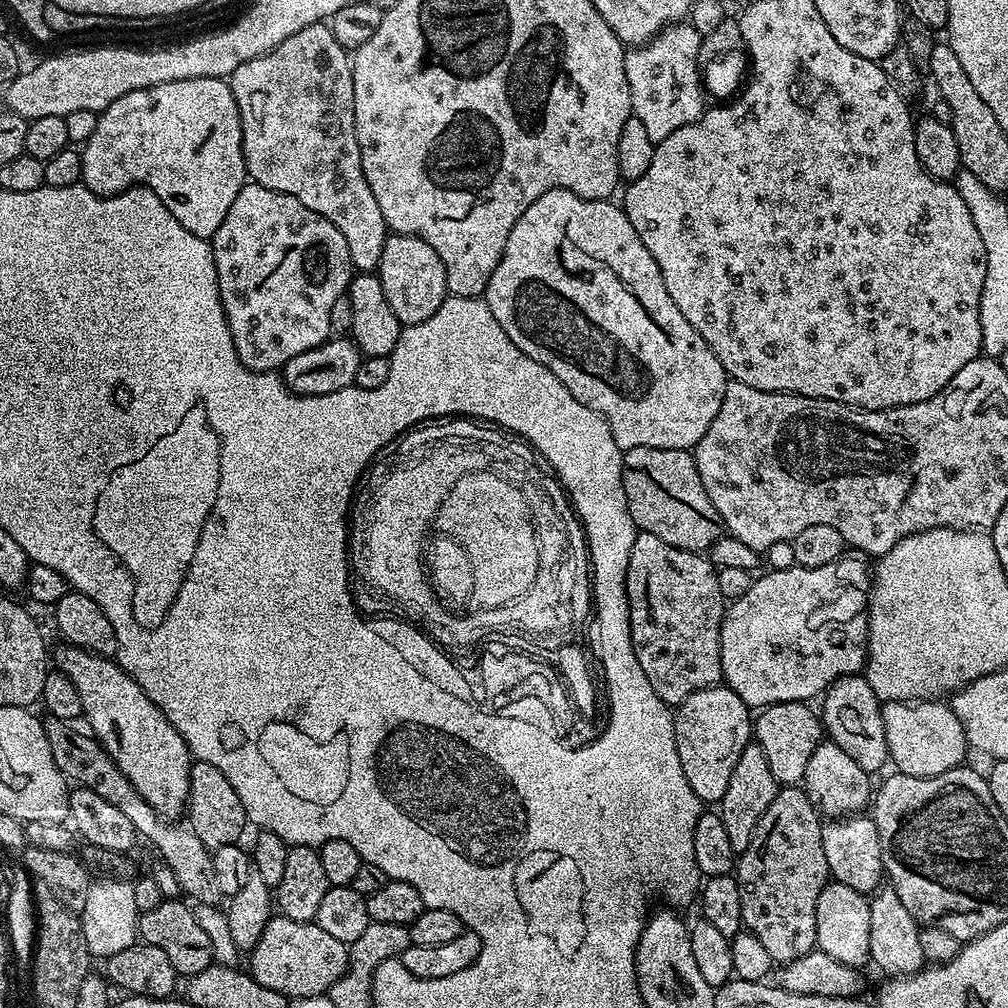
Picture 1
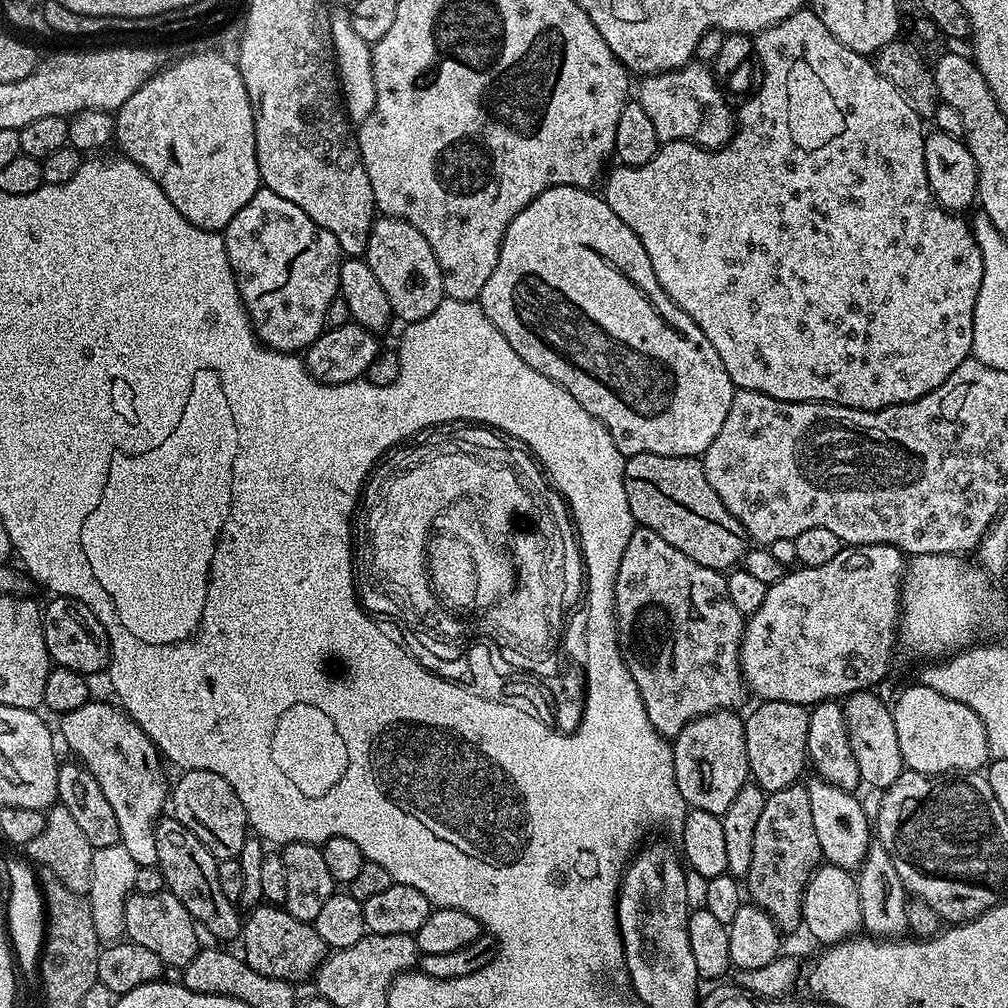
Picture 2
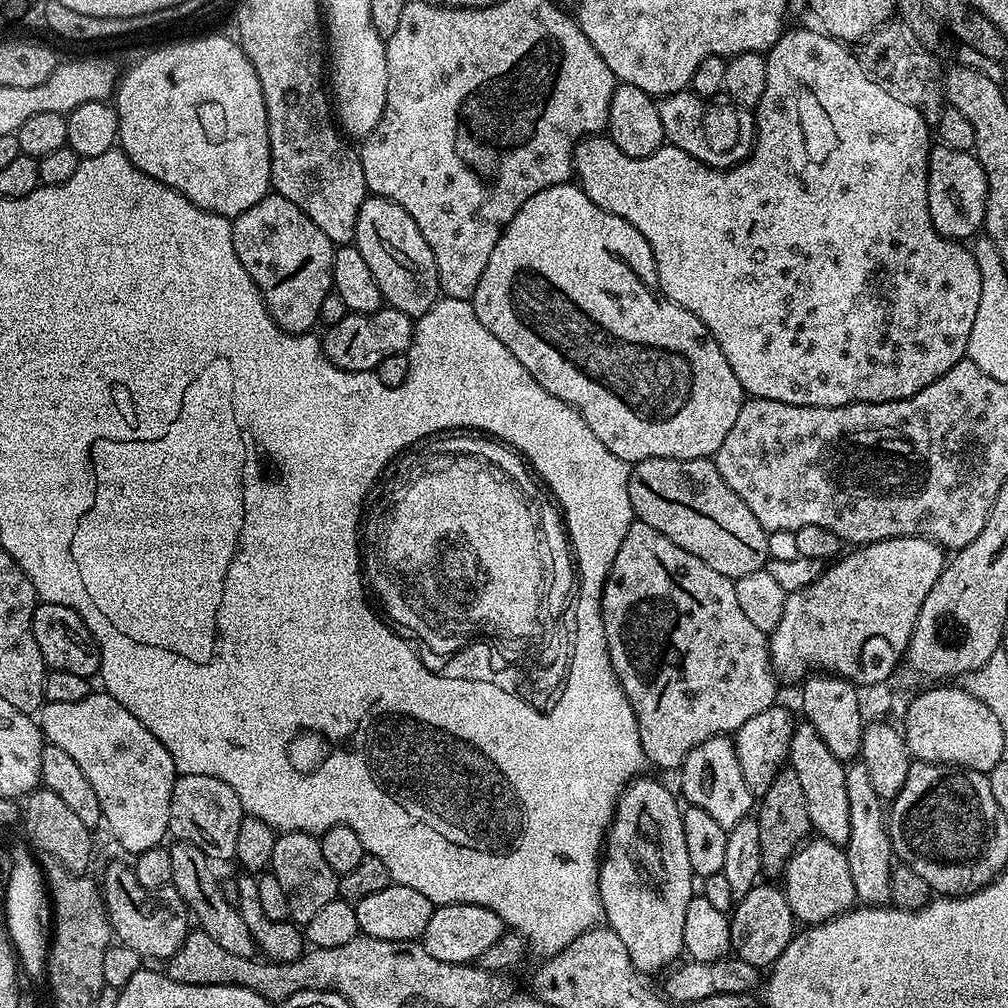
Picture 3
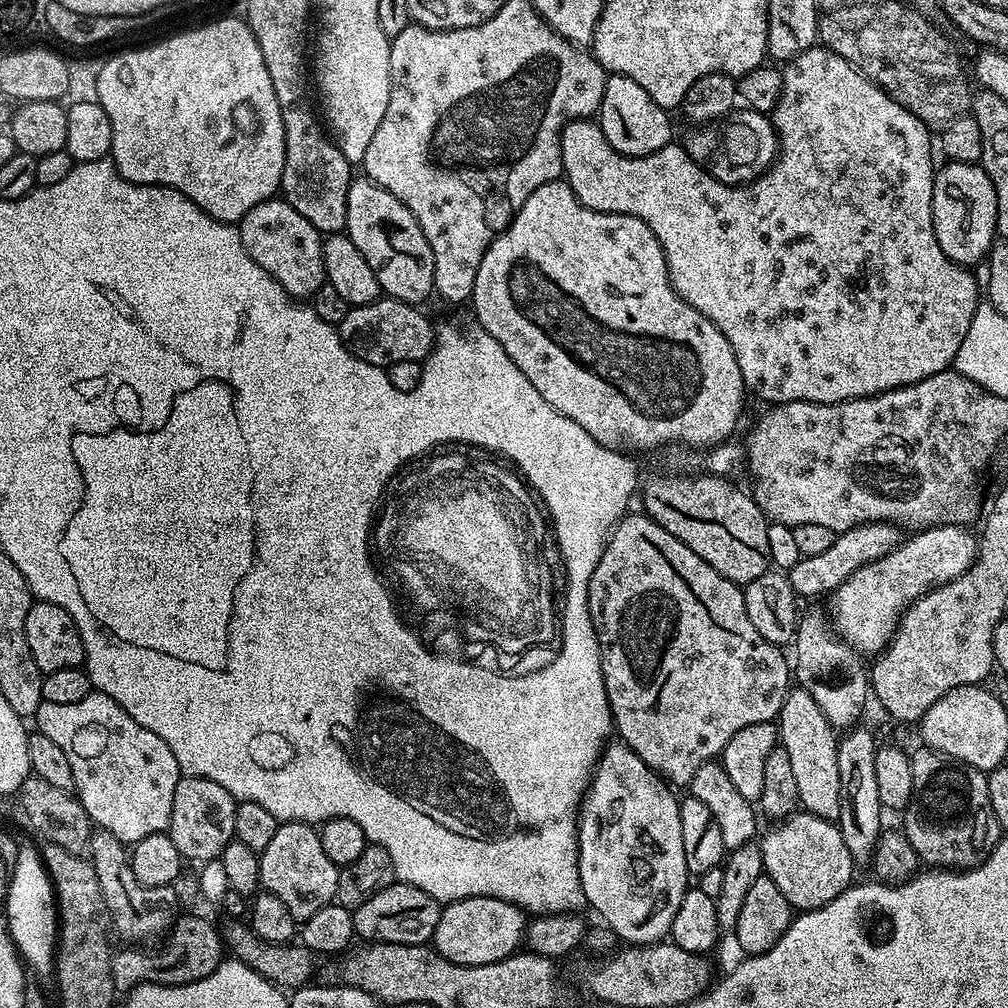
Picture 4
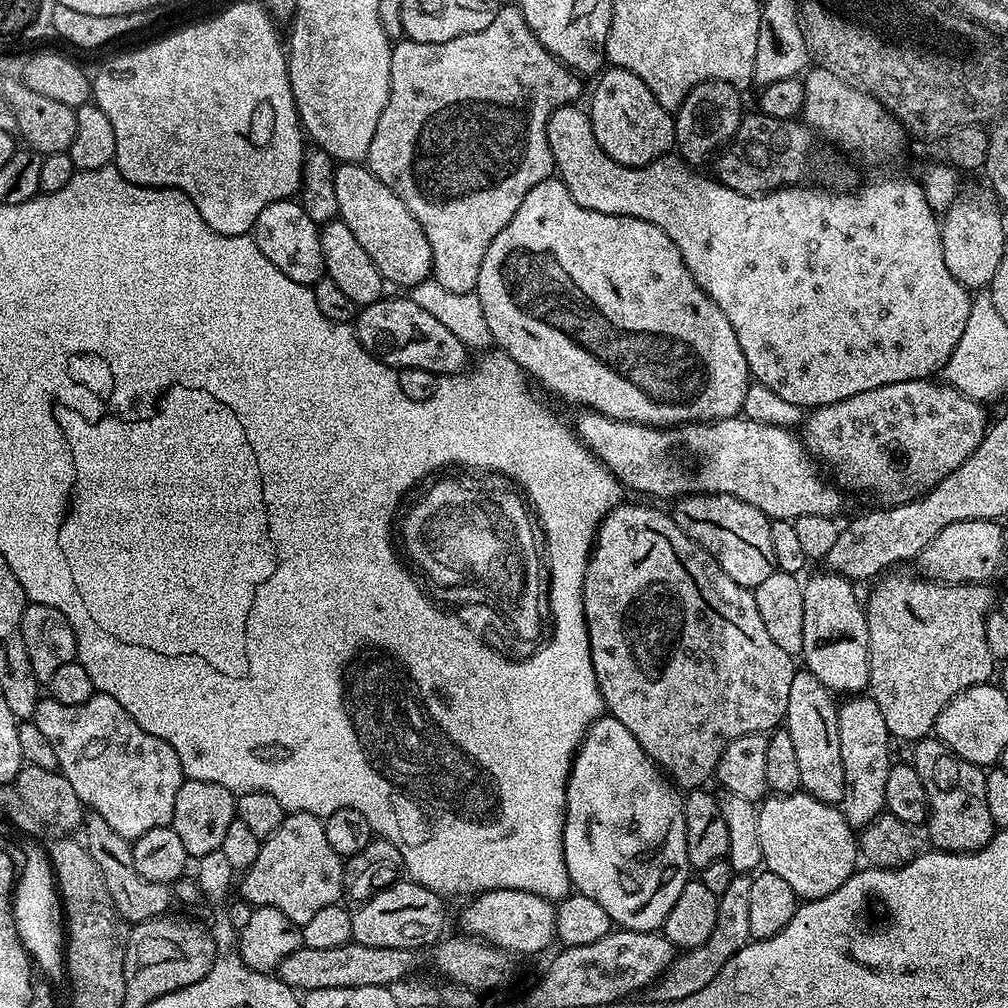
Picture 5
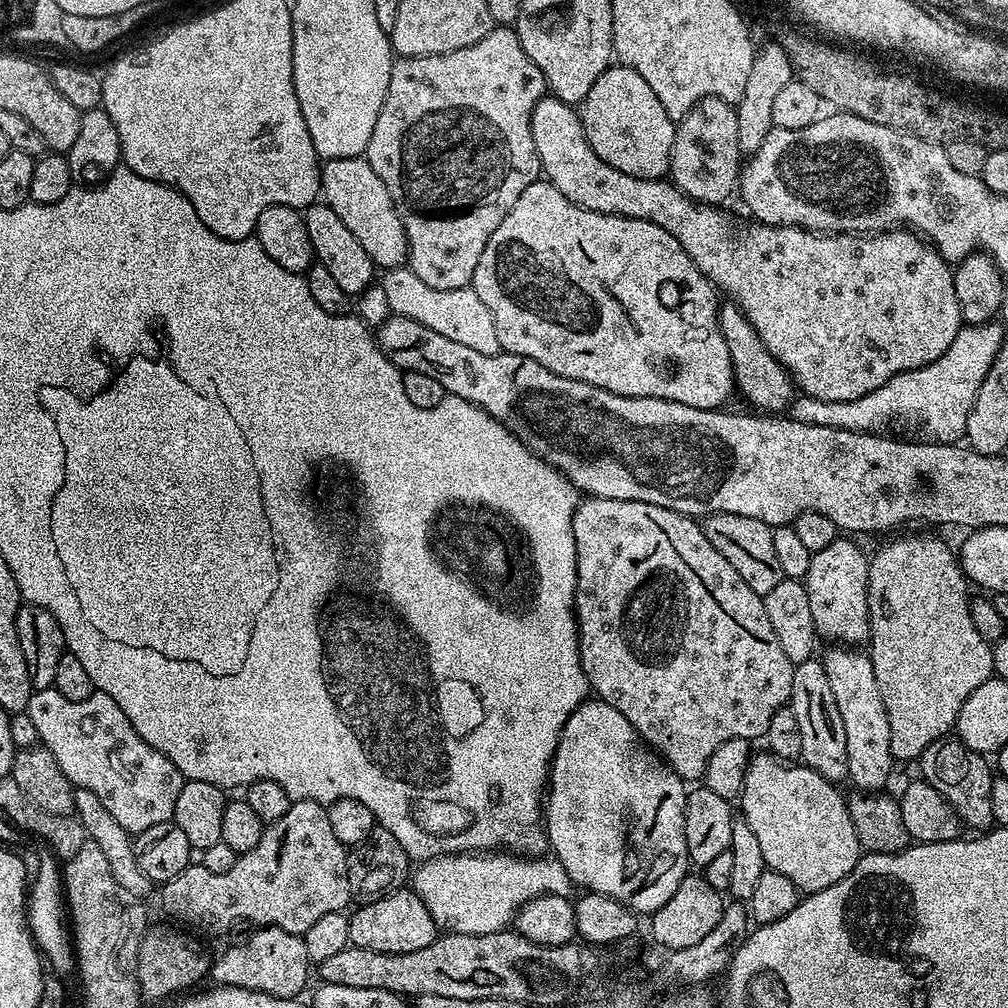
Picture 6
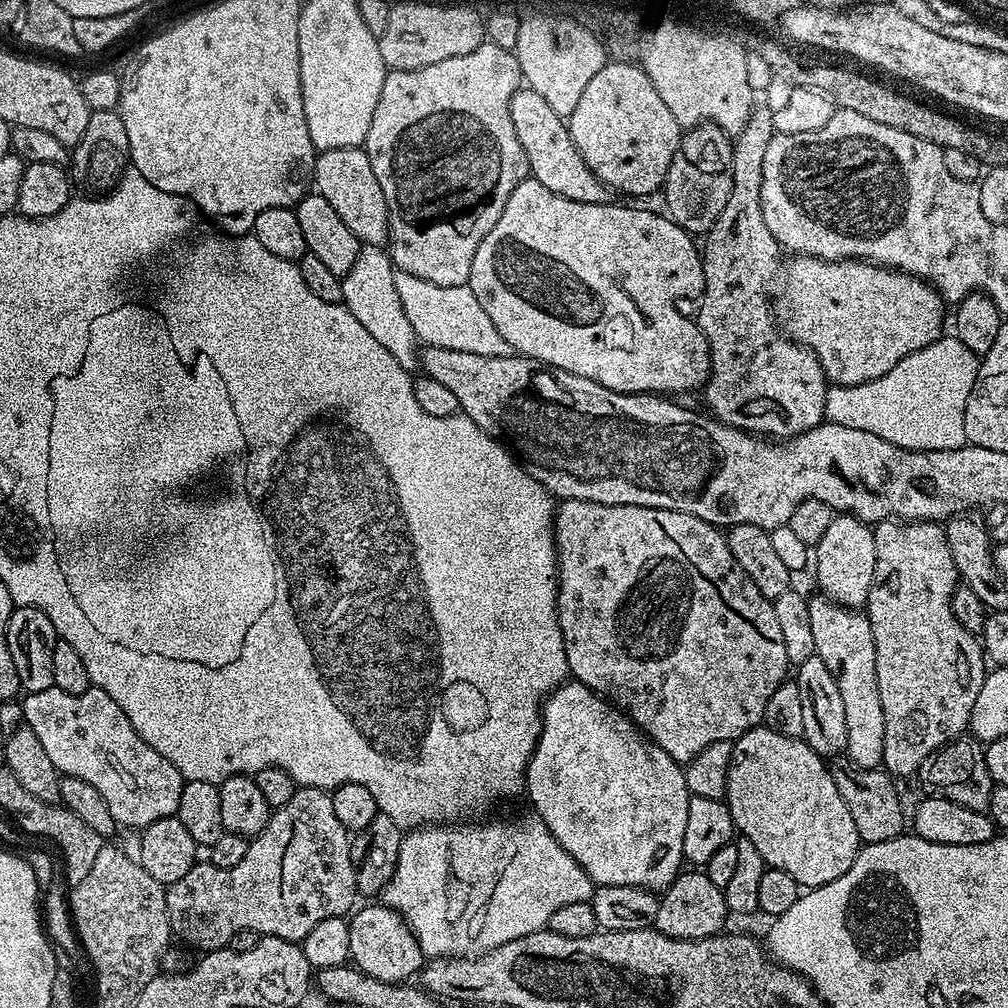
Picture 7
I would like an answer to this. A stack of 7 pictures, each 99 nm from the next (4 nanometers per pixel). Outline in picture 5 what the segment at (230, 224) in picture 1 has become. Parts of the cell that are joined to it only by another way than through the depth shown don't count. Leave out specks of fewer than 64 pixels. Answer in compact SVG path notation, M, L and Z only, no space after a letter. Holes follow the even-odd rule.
M295 199L279 200L266 206L266 210L258 214L250 235L258 250L262 250L262 254L270 258L270 262L274 262L274 266L278 266L286 278L294 278L294 282L309 286L325 279L320 228Z

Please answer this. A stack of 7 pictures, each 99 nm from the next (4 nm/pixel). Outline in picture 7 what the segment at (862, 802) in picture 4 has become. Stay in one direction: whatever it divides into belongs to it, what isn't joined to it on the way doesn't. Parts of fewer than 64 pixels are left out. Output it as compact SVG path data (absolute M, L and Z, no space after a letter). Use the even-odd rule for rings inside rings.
M823 594L808 600L810 626L814 633L815 656L826 662L834 682L838 682L838 694L842 694L842 707L846 713L846 756L860 768L879 768L884 762L884 735L886 718L882 718L882 698L878 695L878 670L874 658L874 634L863 611L843 608Z

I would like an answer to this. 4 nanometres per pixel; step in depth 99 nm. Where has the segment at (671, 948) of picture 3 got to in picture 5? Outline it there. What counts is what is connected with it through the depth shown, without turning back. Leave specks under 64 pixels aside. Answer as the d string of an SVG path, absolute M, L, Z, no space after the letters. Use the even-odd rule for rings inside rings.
M604 714L595 720L572 757L564 811L564 861L572 888L581 896L594 898L610 914L617 929L630 932L663 929L666 914L670 914L678 894L682 894L682 886L690 879L684 801L673 781L638 746L634 734L614 717Z

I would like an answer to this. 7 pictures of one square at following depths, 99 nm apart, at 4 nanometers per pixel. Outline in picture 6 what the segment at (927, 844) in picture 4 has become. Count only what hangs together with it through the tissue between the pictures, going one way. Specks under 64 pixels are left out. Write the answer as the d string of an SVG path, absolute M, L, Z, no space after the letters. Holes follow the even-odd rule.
M945 738L930 742L930 746L926 746L926 750L918 757L919 764L919 775L930 786L934 786L934 790L938 790L938 794L942 794L950 806L954 806L960 815L961 825L968 827L969 824L976 828L972 830L988 830L993 827L990 786L994 768L987 755L970 750L959 738Z

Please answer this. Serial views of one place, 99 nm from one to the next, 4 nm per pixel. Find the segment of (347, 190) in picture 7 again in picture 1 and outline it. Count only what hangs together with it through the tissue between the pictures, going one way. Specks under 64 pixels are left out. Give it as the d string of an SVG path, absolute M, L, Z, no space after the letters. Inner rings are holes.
M389 235L382 250L378 275L382 290L386 290L386 302L390 302L390 310L394 310L404 326L426 322L426 318L430 318L430 314L442 306L444 297L449 295L442 258L438 258L432 247L416 236Z

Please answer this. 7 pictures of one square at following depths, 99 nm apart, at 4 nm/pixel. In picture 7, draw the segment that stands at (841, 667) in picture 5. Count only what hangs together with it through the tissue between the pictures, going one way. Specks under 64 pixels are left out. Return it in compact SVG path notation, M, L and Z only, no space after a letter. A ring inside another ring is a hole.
M847 514L833 515L822 542L814 545L816 584L821 593L843 608L863 609L874 582L874 531L863 520Z

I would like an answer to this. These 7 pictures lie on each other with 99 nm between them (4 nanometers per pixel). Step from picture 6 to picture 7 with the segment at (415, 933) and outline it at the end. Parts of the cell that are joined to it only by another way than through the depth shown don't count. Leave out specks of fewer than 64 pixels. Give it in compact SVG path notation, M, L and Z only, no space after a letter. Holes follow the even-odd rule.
M368 902L365 908L357 907L351 913L348 920L350 930L350 960L355 967L361 968L370 978L378 978L387 984L403 984L413 979L412 975L419 973L426 963L424 951L420 949L420 944L416 941L416 936L412 932L412 927L401 918L394 909L389 908L383 902Z

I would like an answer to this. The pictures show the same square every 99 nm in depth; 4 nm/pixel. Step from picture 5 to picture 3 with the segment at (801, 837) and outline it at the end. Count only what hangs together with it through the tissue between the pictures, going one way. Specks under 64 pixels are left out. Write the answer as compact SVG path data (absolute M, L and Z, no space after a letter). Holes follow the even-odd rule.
M819 838L809 839L793 852L784 865L782 891L793 916L801 925L824 924L857 903L854 882L850 878L848 853L841 845Z

